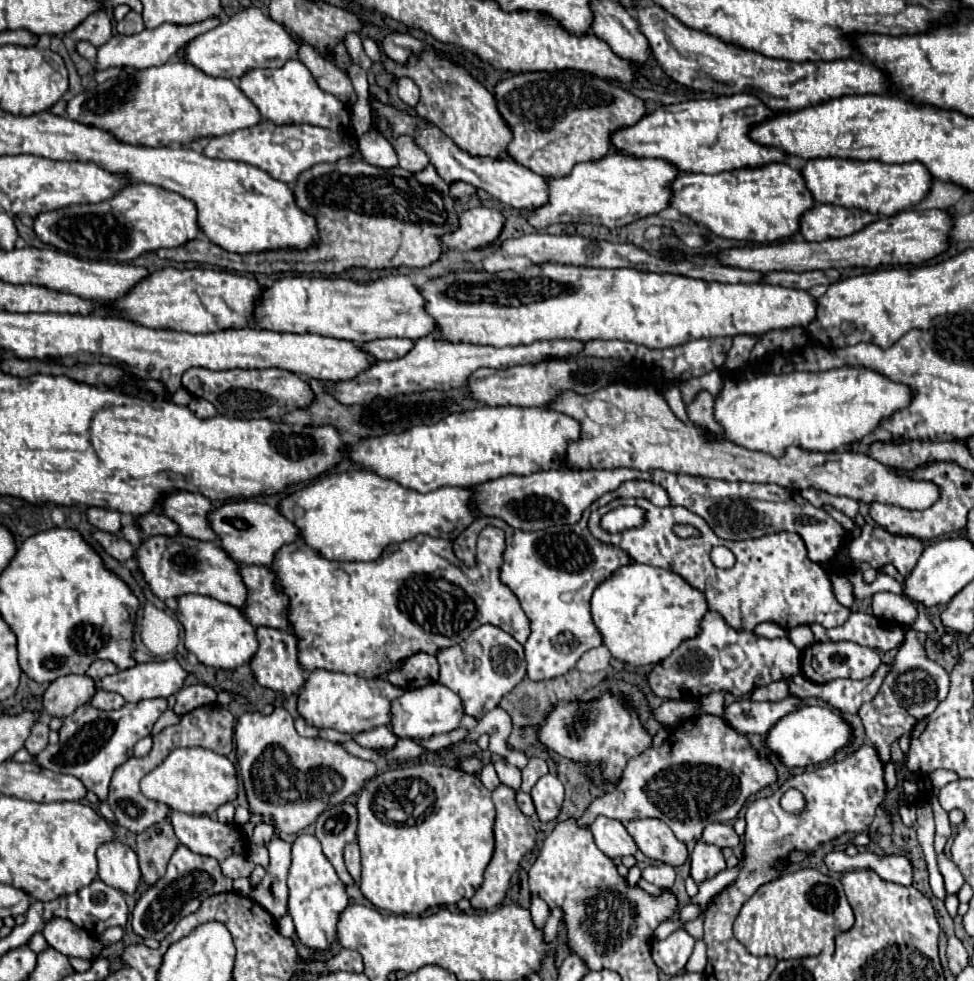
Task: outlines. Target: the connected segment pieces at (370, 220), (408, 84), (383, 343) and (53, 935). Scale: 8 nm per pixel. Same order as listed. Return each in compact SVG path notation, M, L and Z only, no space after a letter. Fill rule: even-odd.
M349 156L349 160L337 160L333 164L315 164L313 168L301 172L297 182L289 184L289 188L293 190L297 206L317 220L317 244L305 250L281 248L257 254L235 254L225 252L207 238L195 238L179 248L157 250L157 256L175 262L197 260L201 264L213 264L225 270L263 274L291 270L341 274L351 266L423 268L441 256L443 248L439 238L459 228L457 212L453 208L455 200L447 194L449 184L437 176L433 166L411 174L399 166L385 170L365 164L365 160L359 156Z
M399 78L397 80L397 88L399 88L399 98L407 104L413 106L413 96L415 96L415 82L411 78Z
M381 338L361 344L361 350L367 354L407 354L413 342L407 338Z
M53 918L51 922L47 922L47 926L43 928L43 936L51 948L69 958L95 960L103 948L95 936L63 918Z

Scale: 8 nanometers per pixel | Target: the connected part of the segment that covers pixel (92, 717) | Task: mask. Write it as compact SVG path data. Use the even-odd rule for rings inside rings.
M165 698L141 700L137 704L123 704L119 710L111 712L103 712L93 708L91 704L83 704L71 716L65 718L63 728L59 730L59 744L55 746L49 744L35 758L35 764L53 772L71 774L79 778L87 790L95 792L99 802L105 802L113 770L133 754L133 746L137 740L151 734L153 724L165 710L167 710Z

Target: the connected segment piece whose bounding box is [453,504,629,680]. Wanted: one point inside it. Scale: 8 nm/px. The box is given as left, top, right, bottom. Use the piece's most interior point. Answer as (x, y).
(540, 568)

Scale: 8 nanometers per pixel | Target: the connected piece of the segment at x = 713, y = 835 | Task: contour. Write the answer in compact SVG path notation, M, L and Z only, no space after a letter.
M709 824L703 830L701 840L707 844L715 844L719 848L727 848L727 846L735 848L739 844L739 836L735 834L731 824Z

